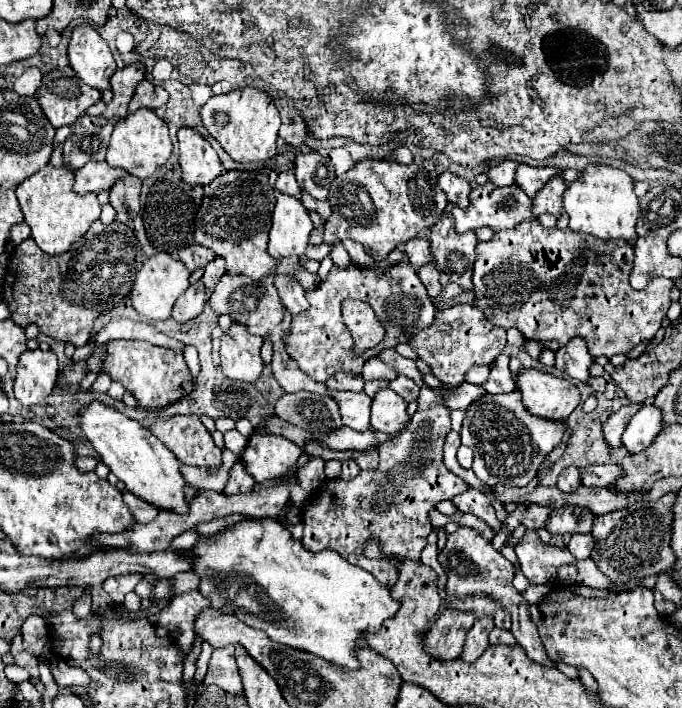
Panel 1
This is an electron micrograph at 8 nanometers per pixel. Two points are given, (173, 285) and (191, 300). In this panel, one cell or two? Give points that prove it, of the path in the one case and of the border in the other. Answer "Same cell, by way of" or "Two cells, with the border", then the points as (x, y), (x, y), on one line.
Two cells, with the border (170, 319), (175, 302), (181, 294), (187, 291), (190, 284)

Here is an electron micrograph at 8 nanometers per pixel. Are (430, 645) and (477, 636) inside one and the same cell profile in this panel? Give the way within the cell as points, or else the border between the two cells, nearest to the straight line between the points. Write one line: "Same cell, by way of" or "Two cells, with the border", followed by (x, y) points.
Two cells, with the border (459, 657), (459, 654), (461, 653), (461, 650), (463, 649), (466, 640), (467, 632), (473, 627), (473, 624), (476, 622), (476, 620)

